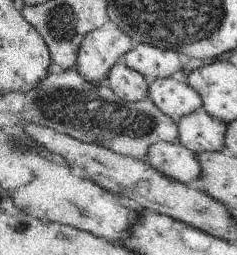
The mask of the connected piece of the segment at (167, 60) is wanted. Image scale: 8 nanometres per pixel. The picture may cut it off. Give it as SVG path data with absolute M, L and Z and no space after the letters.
M134 45L121 61L143 76L152 79L171 78L176 71L183 69L178 54L154 45Z

